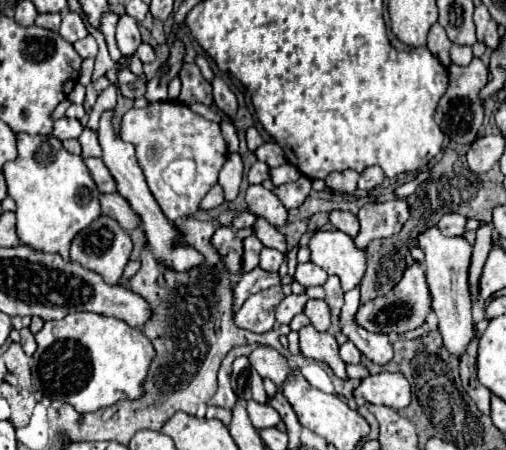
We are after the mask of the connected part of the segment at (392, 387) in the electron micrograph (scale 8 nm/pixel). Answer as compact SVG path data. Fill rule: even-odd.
M381 372L381 374L373 374L361 380L361 386L355 390L357 398L363 398L369 404L385 404L393 410L405 408L411 402L411 386L407 382L407 378L401 372Z

